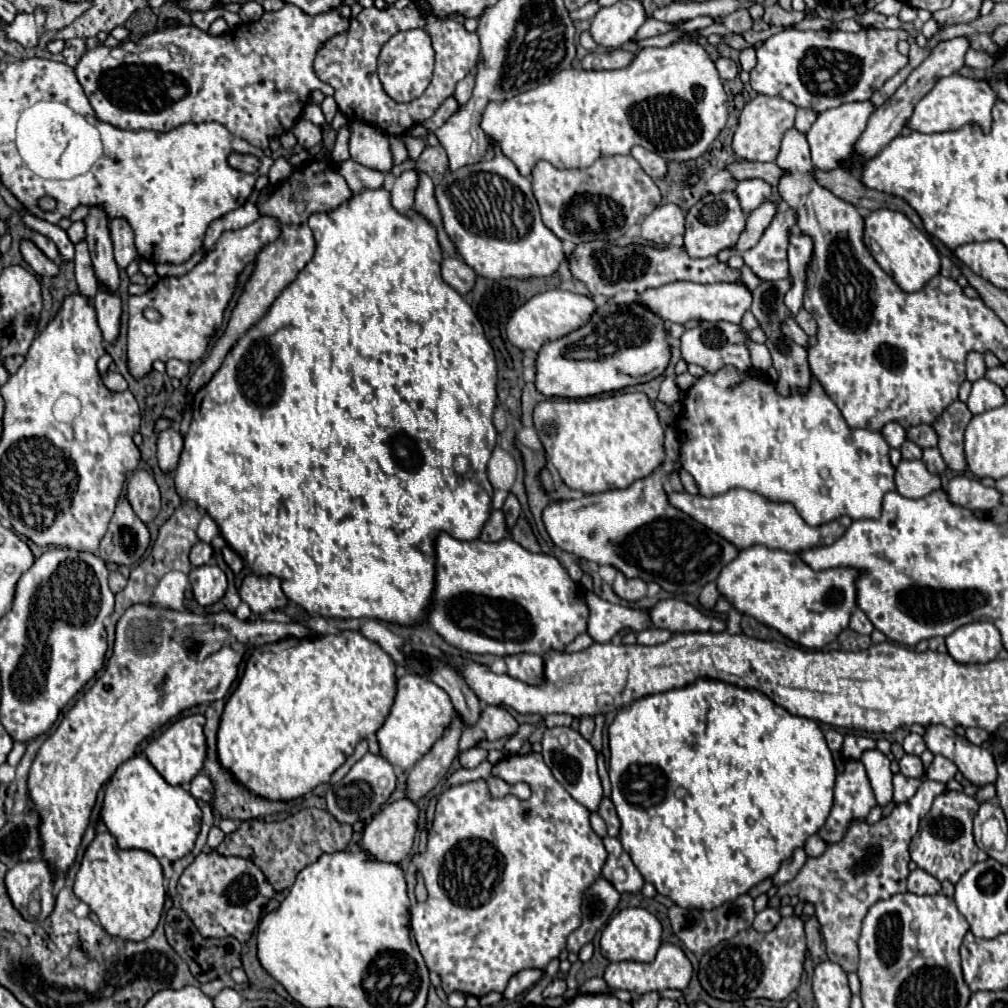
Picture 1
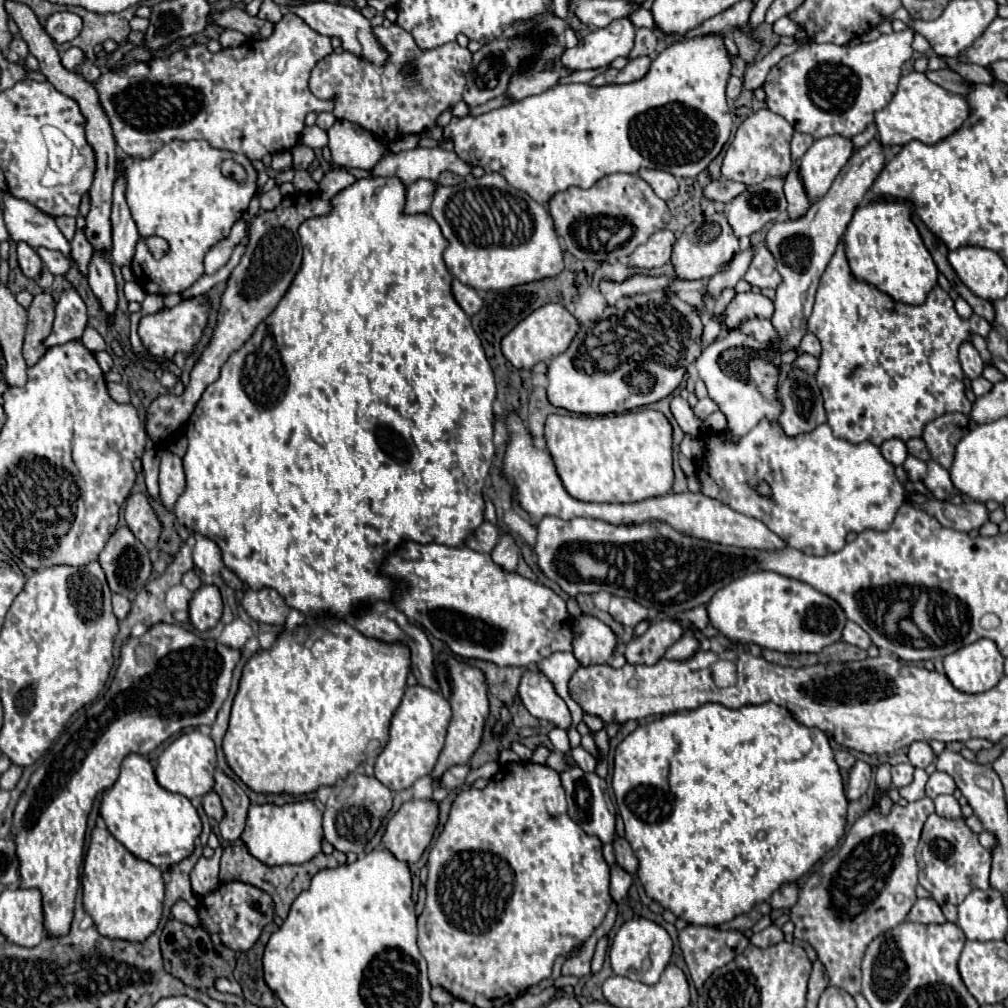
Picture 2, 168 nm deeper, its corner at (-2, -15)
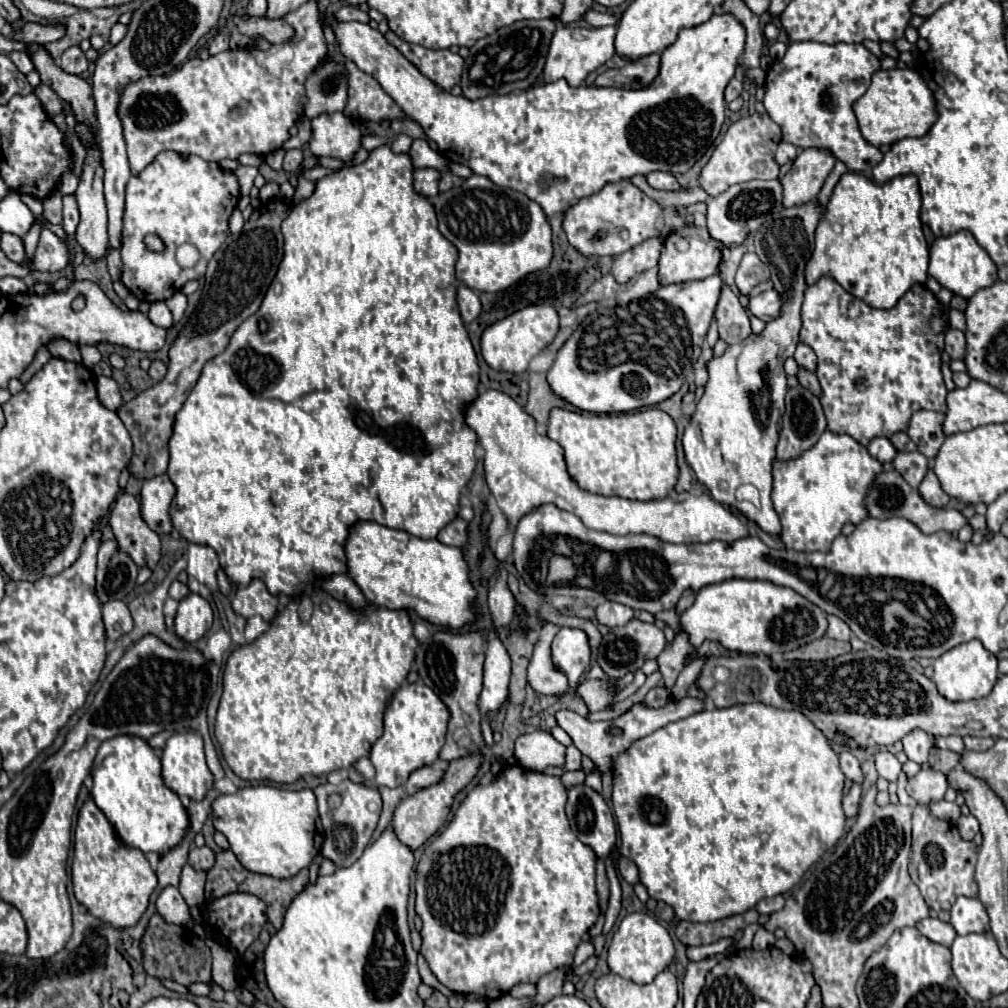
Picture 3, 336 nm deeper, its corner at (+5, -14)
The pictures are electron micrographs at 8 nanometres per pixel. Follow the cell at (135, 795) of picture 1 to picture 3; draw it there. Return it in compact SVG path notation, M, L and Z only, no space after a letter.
M128 734L110 738L98 748L92 764L92 798L96 806L114 824L126 846L142 852L166 854L174 848L188 830L188 814L178 794L162 782L162 764L154 748Z

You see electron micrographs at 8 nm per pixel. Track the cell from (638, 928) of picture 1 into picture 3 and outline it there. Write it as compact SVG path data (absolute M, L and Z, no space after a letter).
M642 912L628 914L620 922L618 930L612 936L612 944L608 948L610 970L636 984L650 984L656 978L656 974L660 974L662 970L668 968L672 958L674 958L674 942L670 938L668 930L656 918L642 914Z

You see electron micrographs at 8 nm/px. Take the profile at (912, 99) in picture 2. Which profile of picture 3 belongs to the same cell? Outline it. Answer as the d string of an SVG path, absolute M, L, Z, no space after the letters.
M894 68L894 70L874 72L866 94L860 96L852 108L858 118L862 136L872 146L894 144L908 136L924 136L938 118L936 102L934 102L930 88L920 78L920 74L910 68L904 68L904 70Z

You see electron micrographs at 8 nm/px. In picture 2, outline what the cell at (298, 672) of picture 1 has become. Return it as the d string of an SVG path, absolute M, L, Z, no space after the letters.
M323 619L321 627L325 629L325 633L321 637L311 637L311 631L305 631L305 629L311 629L309 625L303 625L301 631L295 631L295 633L281 633L271 649L255 653L243 669L239 691L235 695L233 709L231 709L231 723L229 723L229 729L223 737L223 751L225 751L227 765L255 793L263 793L263 795L267 795L267 793L307 795L307 793L317 791L323 785L333 787L339 779L345 779L351 771L355 771L367 759L367 751L369 751L371 743L375 743L375 751L379 753L389 741L391 717L393 717L393 713L397 711L397 707L403 699L405 679L409 675L409 663L411 663L409 661L409 649L405 645L399 645L399 643L383 643L383 641L377 641L377 639L369 639L369 637L361 635L355 627L351 627L351 625L347 625L345 621L339 621L339 619Z

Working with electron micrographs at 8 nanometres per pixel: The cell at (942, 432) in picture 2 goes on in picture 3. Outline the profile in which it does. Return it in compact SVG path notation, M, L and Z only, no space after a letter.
M918 410L912 414L908 430L906 430L910 440L916 442L918 452L922 452L930 460L936 456L936 452L940 450L940 446L946 438L942 432L942 422L944 422L942 412Z

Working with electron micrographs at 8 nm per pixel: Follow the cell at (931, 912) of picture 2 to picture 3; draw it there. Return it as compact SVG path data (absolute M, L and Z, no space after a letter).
M926 918L922 922L918 922L916 926L928 940L938 942L942 946L952 946L954 938L956 938L956 930L952 928L952 924L940 922L938 918Z

